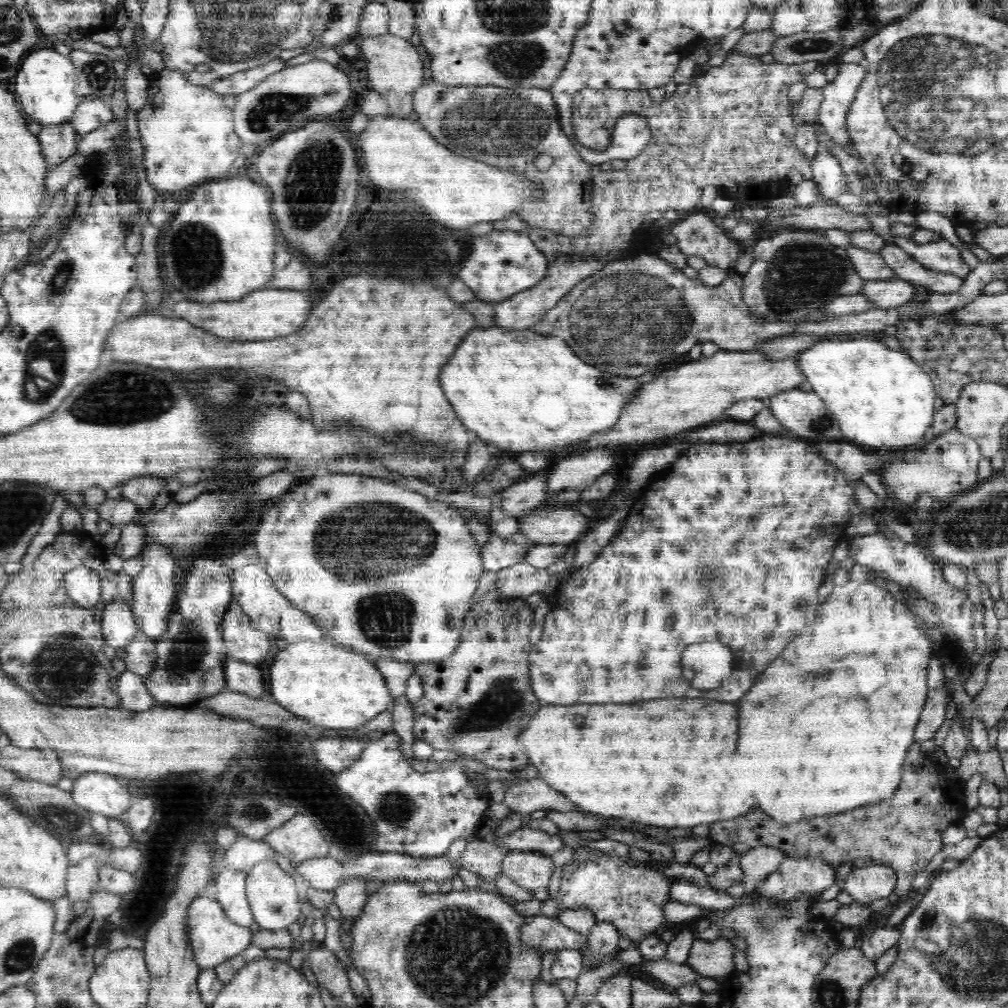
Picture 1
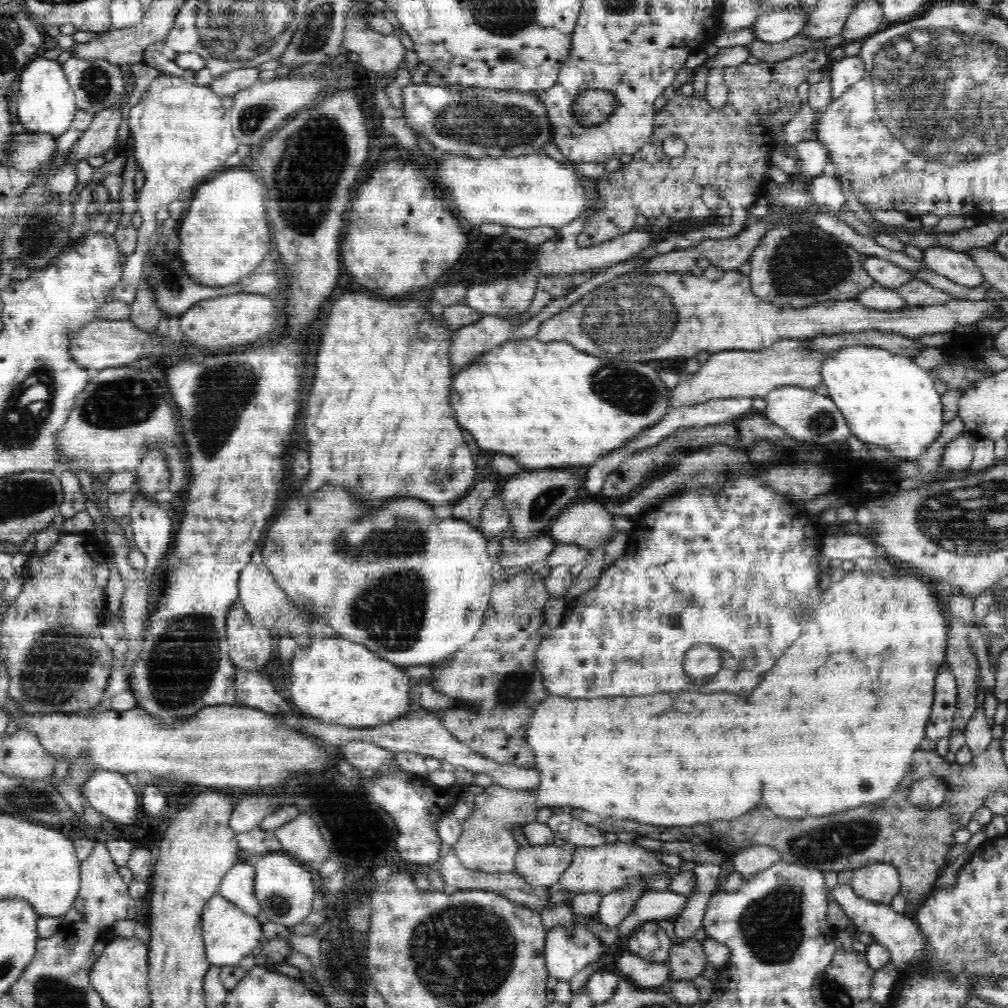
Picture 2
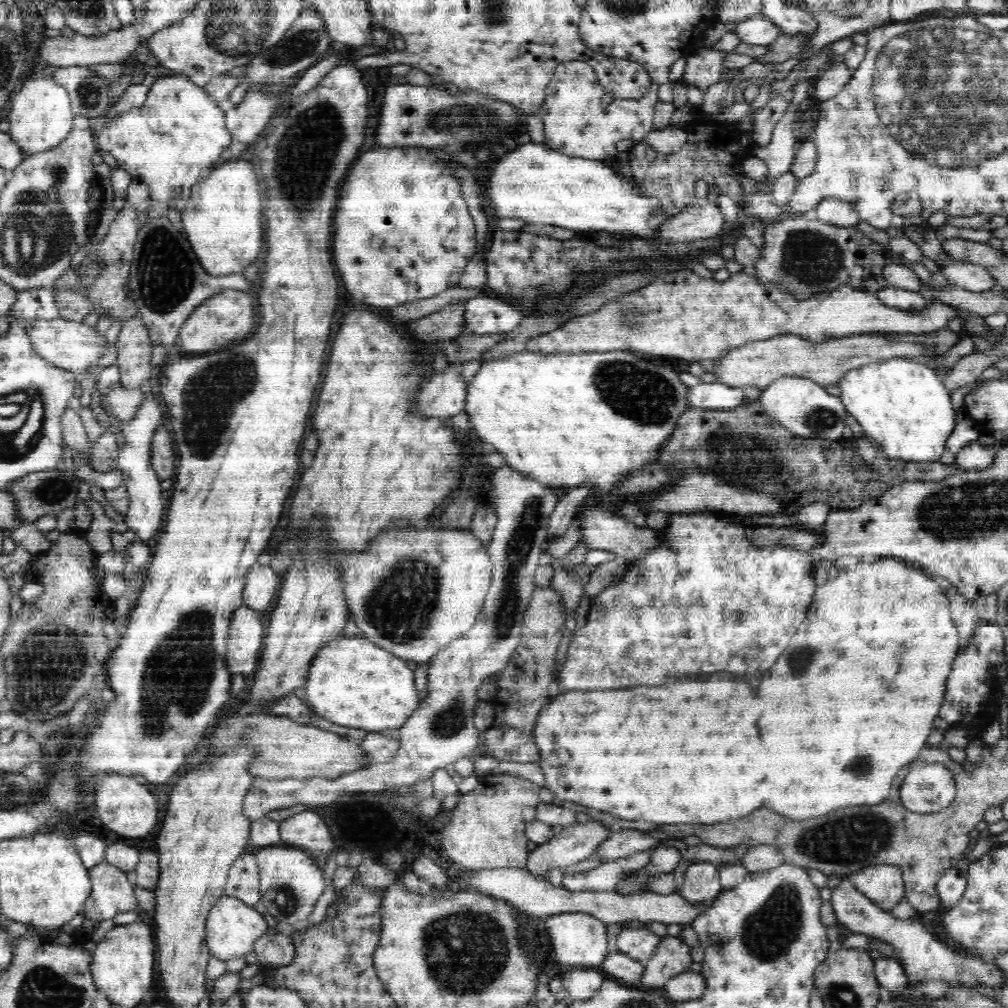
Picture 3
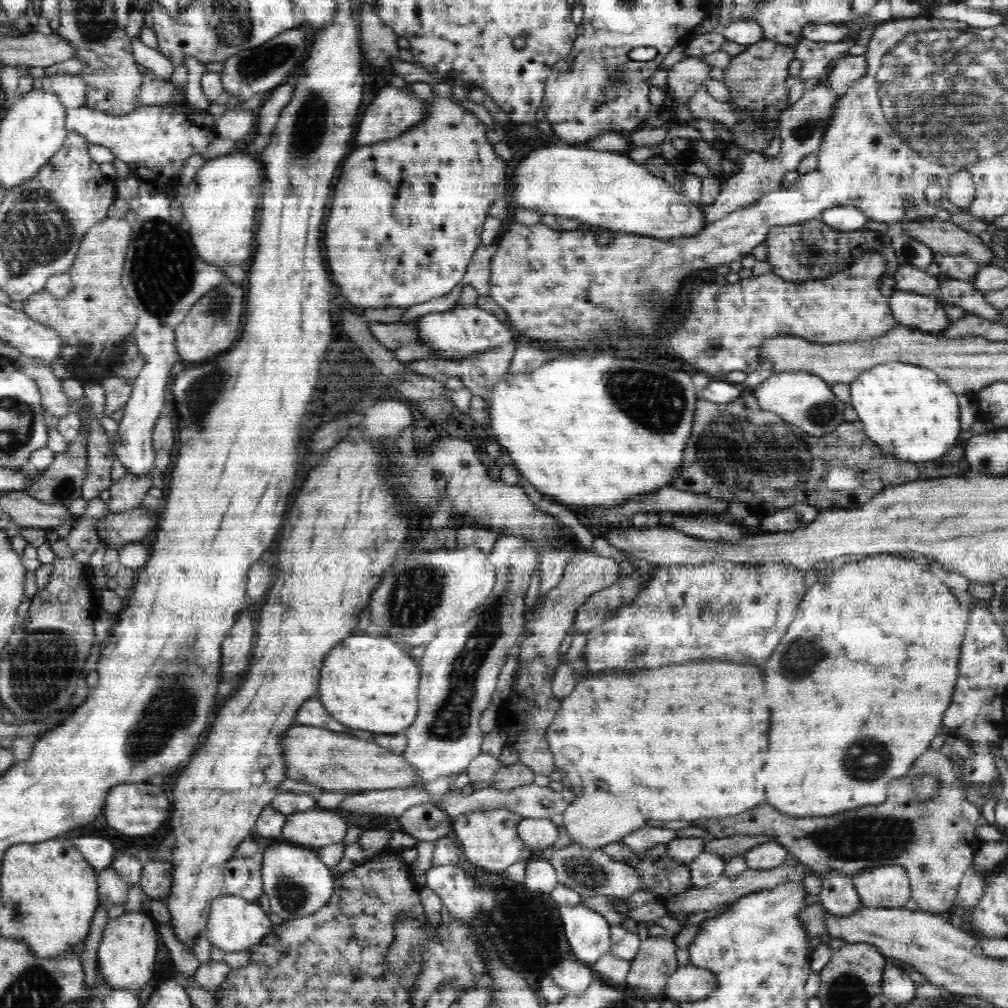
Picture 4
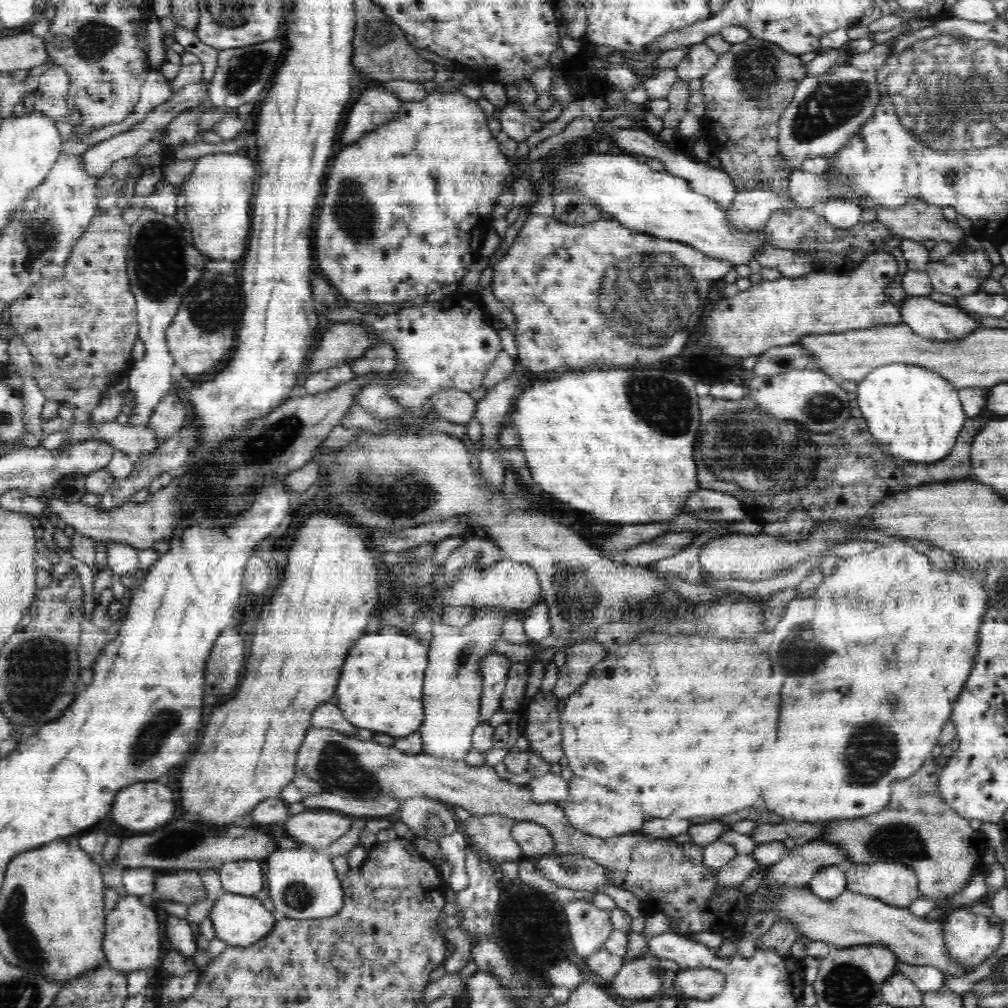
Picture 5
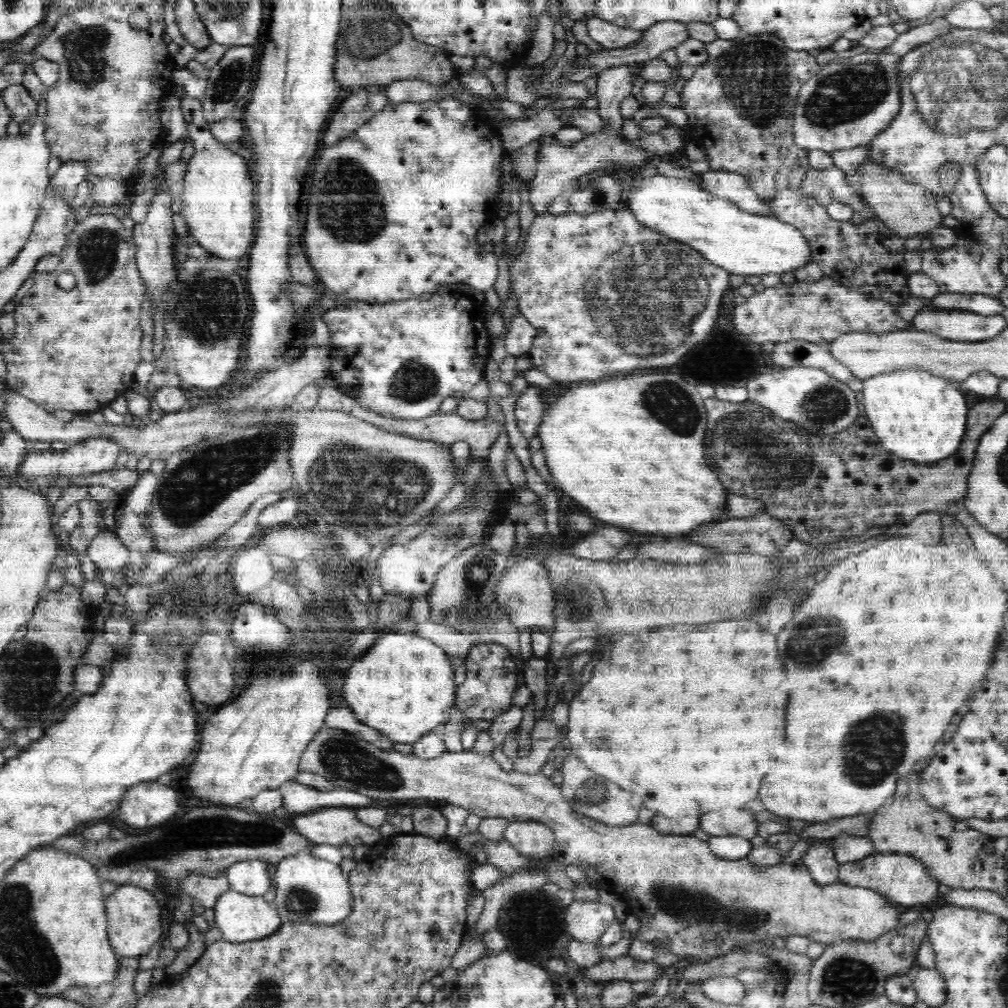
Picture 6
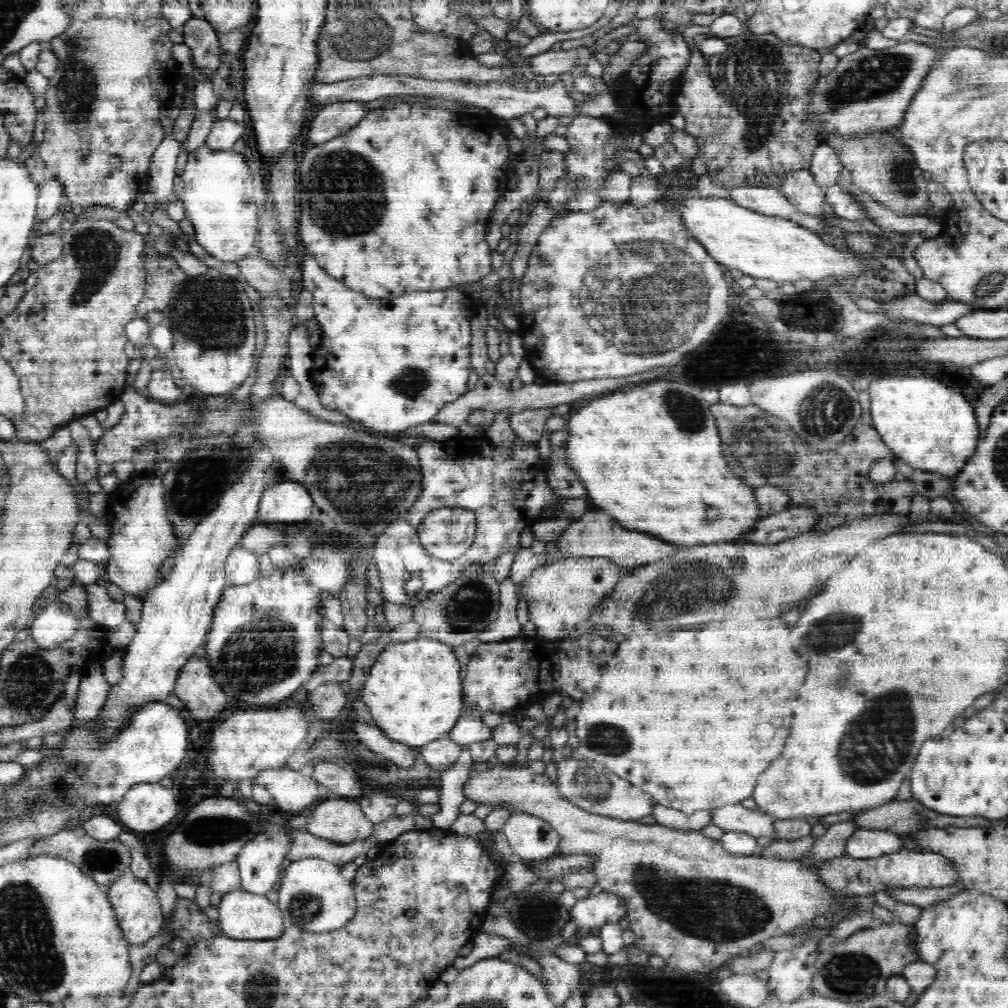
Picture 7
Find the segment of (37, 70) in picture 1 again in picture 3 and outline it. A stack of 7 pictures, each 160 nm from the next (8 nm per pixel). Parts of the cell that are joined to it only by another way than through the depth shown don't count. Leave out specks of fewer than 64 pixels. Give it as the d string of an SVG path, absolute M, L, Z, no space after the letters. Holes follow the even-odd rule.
M42 72L30 75L14 95L4 117L10 123L8 131L11 141L22 150L22 156L28 158L45 153L61 145L72 131L75 115L71 110L68 91L54 81L53 75Z

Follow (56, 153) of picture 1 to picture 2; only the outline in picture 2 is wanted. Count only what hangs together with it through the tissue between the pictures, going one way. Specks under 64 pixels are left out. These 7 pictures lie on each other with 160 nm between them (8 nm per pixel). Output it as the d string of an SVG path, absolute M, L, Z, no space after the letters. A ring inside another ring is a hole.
M16 134L6 154L9 166L23 174L38 169L43 163L50 162L56 142L57 138L47 137L46 134Z

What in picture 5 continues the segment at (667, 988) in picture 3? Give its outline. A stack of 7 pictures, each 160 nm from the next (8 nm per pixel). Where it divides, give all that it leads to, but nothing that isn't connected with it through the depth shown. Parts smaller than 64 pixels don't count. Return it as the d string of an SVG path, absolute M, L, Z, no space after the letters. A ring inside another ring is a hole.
M706 967L683 969L673 978L673 985L687 999L709 1001L722 990L725 976Z

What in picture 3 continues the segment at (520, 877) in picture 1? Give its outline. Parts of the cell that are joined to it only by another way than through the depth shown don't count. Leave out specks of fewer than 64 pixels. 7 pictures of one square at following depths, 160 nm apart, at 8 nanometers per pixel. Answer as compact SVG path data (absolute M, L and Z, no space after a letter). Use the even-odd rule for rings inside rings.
M591 818L587 823L576 822L562 828L560 834L552 837L548 842L538 844L538 846L528 854L527 862L524 868L534 876L540 879L546 878L550 870L564 868L564 866L574 865L586 860L589 856L594 855L595 848L609 837L608 827L605 827Z

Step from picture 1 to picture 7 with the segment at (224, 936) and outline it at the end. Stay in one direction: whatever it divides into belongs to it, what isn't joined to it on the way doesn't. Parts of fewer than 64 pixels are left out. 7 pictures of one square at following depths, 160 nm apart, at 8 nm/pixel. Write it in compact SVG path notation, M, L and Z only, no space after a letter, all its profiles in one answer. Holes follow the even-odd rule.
M233 890L224 894L217 906L218 923L224 935L235 939L268 940L281 936L286 927L277 904L270 902L265 895L252 894L242 890Z

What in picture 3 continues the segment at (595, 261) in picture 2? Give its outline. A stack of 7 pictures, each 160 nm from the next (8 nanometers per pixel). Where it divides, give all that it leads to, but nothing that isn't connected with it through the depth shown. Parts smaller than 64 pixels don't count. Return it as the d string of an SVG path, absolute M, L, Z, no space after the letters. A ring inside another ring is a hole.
M694 197L694 200L680 213L671 216L668 224L664 224L660 228L660 233L656 238L650 238L650 241L662 241L664 243L676 242L692 242L700 238L711 238L714 234L722 233L722 226L726 225L724 217L720 213L717 205L707 198Z

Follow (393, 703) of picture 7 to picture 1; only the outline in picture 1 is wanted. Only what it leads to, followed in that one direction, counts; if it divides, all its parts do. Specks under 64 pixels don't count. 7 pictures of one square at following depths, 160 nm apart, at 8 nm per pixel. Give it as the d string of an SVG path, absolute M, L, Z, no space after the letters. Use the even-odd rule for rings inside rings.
M331 640L320 643L311 641L298 641L288 644L280 650L270 666L270 694L280 706L288 712L306 718L312 726L322 726L334 729L349 729L359 727L374 719L380 713L388 710L394 702L390 694L386 679L377 669L374 661L366 654L354 652L350 648L335 644Z

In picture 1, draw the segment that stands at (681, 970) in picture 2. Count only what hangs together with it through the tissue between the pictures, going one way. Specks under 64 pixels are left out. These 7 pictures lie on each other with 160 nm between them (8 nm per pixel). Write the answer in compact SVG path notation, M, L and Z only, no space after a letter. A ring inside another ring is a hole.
M721 936L713 941L696 938L685 964L690 965L692 971L696 971L703 977L713 977L719 980L728 979L731 973L736 972L734 967L734 950L736 950L736 946L739 945L728 936Z

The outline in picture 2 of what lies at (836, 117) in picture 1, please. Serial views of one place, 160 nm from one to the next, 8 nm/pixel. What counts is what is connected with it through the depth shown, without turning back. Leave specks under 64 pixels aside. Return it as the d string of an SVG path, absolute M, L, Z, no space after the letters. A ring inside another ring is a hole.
M860 55L835 60L828 74L831 80L832 103L837 102L846 90L862 80L865 75L865 62Z

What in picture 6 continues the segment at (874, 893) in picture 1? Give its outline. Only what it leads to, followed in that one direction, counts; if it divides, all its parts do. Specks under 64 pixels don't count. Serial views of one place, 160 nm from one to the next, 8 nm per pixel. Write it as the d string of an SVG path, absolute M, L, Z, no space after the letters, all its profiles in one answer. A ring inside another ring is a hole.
M876 853L870 857L838 866L838 880L848 886L867 888L886 897L892 904L914 906L936 900L939 882L918 859L893 853Z

